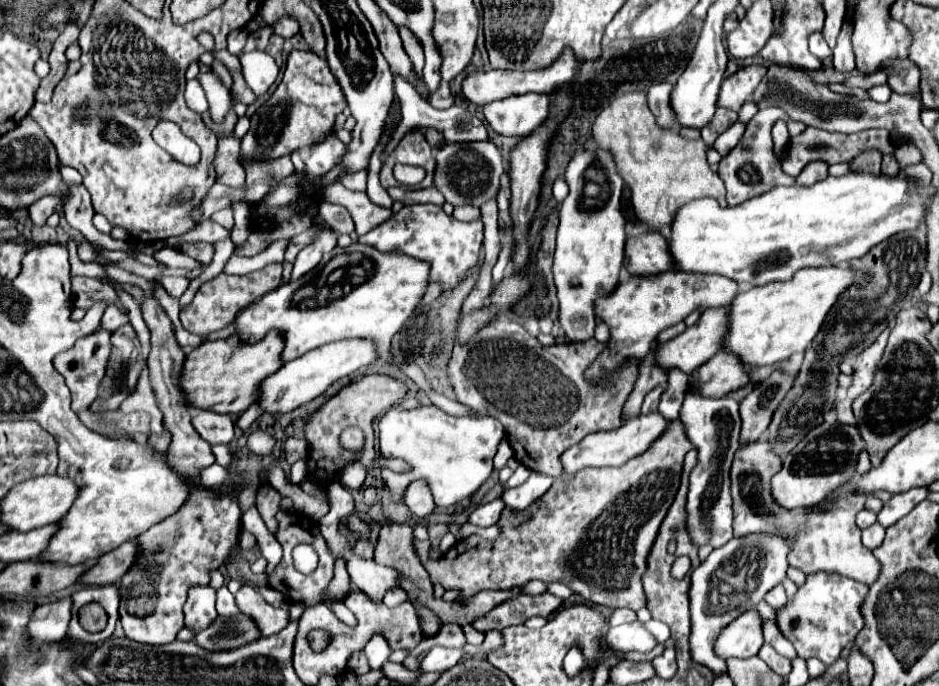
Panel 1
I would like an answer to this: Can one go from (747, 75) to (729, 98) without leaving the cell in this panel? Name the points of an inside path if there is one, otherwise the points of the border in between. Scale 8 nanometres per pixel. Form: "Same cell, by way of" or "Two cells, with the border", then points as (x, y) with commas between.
Same cell, by way of (741, 88)

